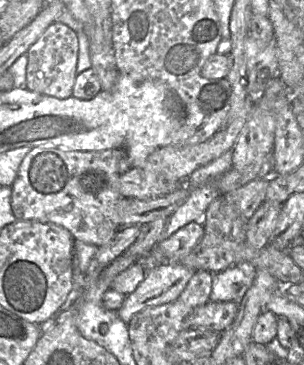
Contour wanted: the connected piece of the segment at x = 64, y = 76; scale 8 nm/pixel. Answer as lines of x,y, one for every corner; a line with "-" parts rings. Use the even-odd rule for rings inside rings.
56,21
51,23
26,52
28,62
25,88
58,99
71,97
77,76
78,52
77,33
66,24

